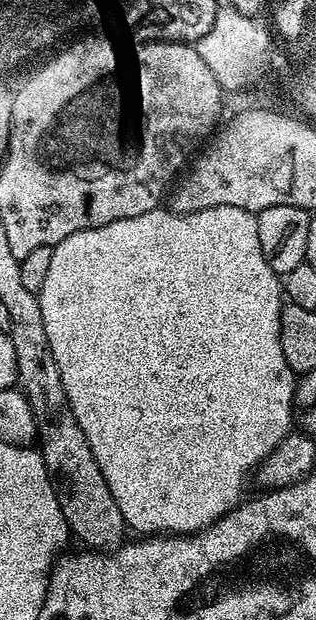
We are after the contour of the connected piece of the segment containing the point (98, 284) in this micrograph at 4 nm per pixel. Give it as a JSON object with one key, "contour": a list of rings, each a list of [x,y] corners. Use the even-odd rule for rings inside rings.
{"contour":[[[230,205],[183,213],[171,209],[157,209],[150,213],[142,213],[138,217],[126,217],[122,221],[114,221],[110,225],[79,231],[70,237],[66,237],[52,248],[50,269],[46,272],[46,281],[42,281],[42,289],[38,292],[40,308],[42,309],[42,322],[46,325],[46,341],[50,341],[54,361],[58,361],[58,373],[62,373],[62,385],[66,389],[70,409],[94,453],[94,461],[98,461],[98,469],[102,469],[102,477],[106,477],[106,485],[110,485],[110,493],[114,493],[114,501],[118,501],[118,505],[122,509],[125,524],[131,530],[133,527],[134,530],[140,531],[136,533],[141,536],[194,535],[198,531],[205,531],[208,527],[212,527],[222,516],[228,514],[233,507],[245,498],[244,486],[248,483],[248,474],[251,476],[260,464],[268,458],[271,451],[286,439],[288,433],[293,430],[298,375],[297,372],[290,369],[290,365],[286,365],[286,353],[282,353],[282,341],[280,340],[280,310],[286,306],[286,296],[281,276],[277,275],[275,269],[268,264],[262,253],[262,245],[258,241],[258,221],[256,218],[257,216],[253,212]]]}

